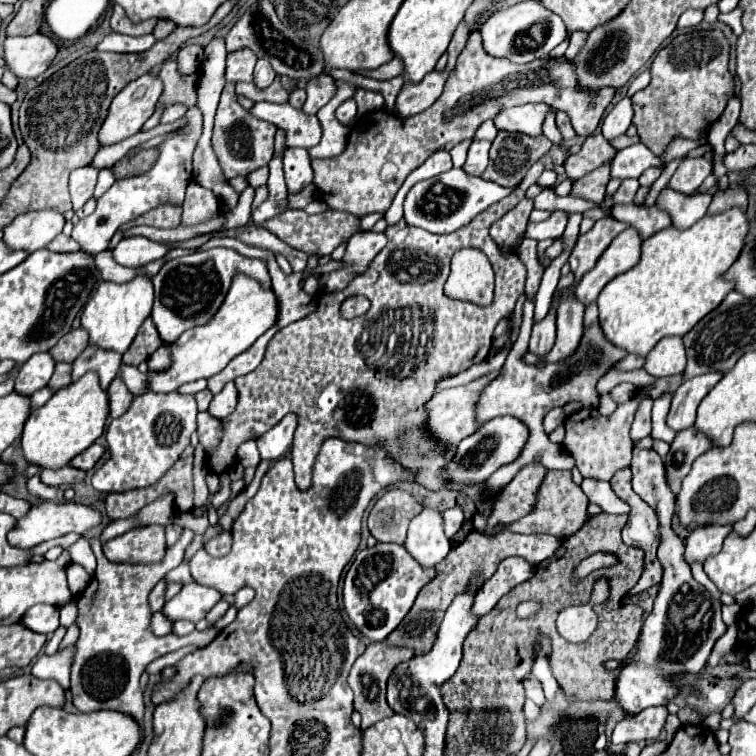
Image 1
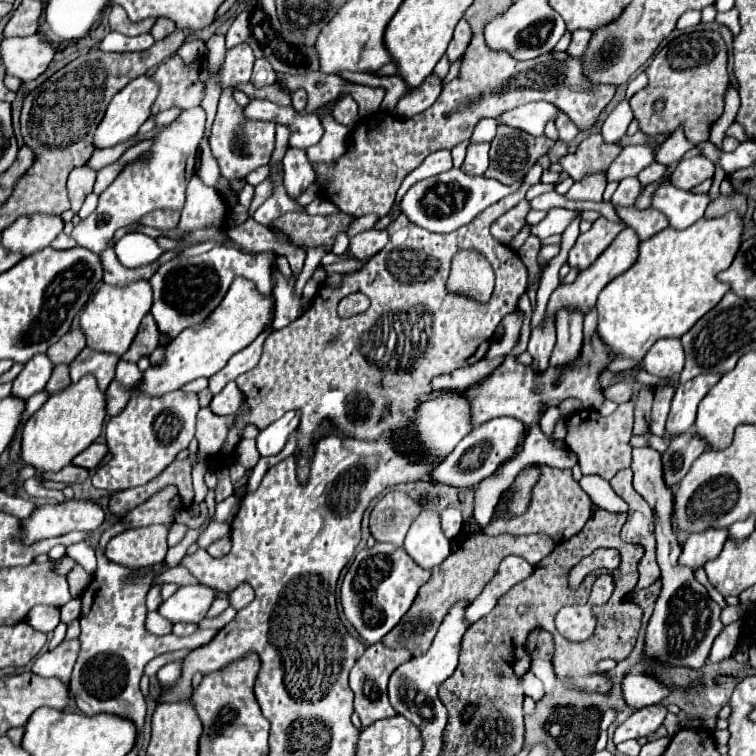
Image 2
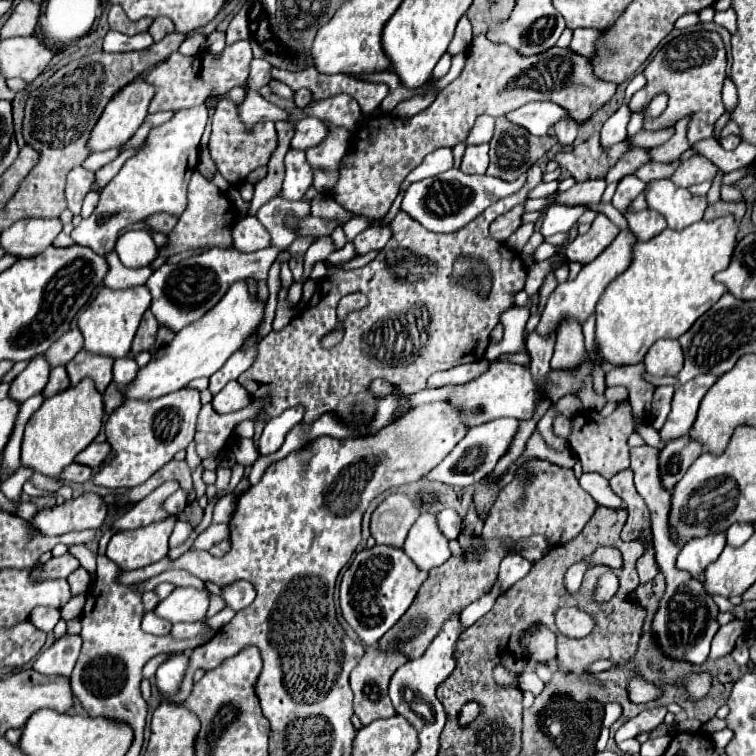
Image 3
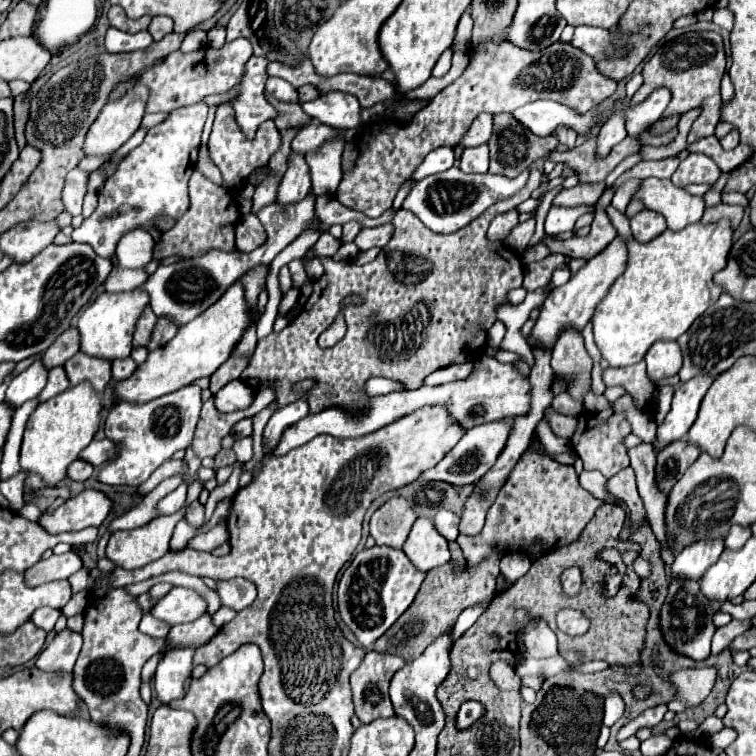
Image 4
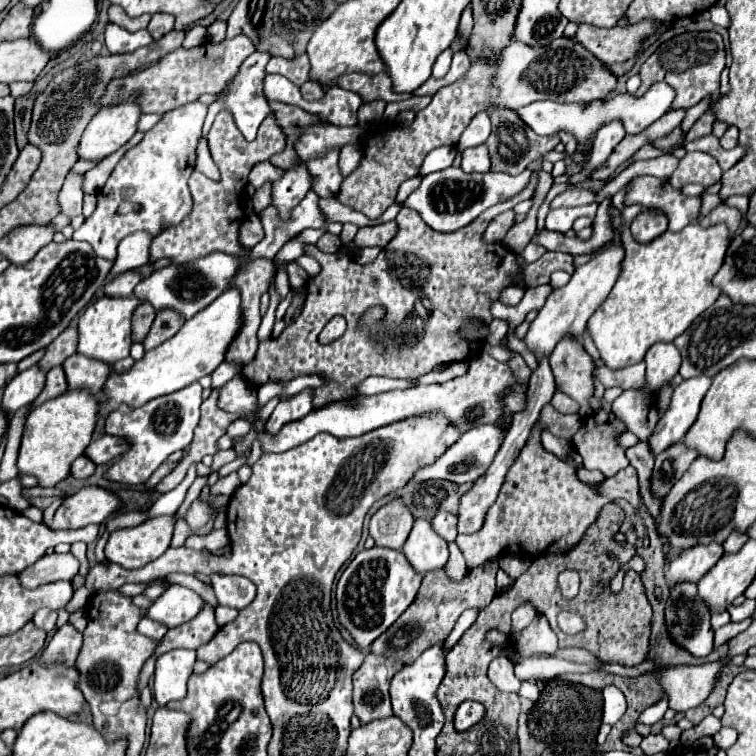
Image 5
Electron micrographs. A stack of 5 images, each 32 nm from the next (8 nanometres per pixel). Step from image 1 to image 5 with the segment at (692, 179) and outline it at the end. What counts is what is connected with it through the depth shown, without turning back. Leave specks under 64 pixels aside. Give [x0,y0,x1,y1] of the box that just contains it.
[668,152,720,188]

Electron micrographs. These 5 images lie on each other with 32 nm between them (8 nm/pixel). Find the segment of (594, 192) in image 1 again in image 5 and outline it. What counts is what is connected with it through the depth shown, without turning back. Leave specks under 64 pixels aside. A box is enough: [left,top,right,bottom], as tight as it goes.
[550,190,594,210]

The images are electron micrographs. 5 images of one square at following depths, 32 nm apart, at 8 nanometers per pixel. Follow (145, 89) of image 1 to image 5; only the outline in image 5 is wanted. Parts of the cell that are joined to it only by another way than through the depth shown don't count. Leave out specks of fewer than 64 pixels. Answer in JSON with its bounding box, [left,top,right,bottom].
[76,102,140,162]

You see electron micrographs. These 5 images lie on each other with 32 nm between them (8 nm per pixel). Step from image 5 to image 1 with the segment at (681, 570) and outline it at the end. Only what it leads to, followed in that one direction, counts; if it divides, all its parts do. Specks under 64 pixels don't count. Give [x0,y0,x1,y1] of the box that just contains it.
[684,526,732,564]

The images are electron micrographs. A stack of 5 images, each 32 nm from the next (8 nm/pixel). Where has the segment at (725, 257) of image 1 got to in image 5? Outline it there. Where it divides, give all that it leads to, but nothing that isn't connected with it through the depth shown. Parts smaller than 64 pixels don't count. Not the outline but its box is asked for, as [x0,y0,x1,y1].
[586,210,730,370]

